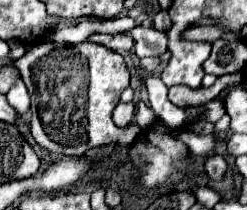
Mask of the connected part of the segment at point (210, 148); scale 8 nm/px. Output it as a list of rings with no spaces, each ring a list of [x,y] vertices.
[[[185,130],[179,138],[189,147],[193,155],[207,157],[214,153],[216,139],[213,134],[196,135]]]

